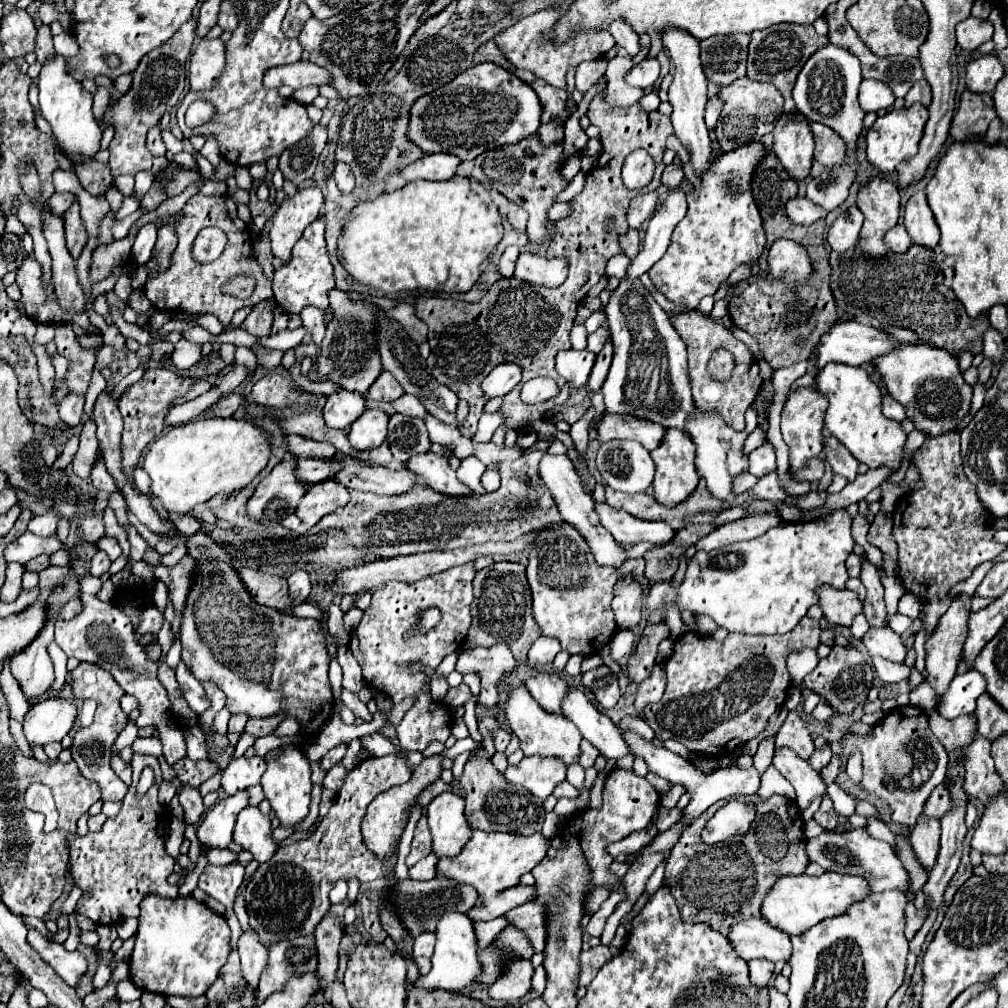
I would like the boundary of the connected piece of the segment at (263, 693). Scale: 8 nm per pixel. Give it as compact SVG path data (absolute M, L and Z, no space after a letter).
M202 530L188 538L188 552L198 560L198 576L194 590L190 590L190 602L186 602L186 614L182 616L182 660L200 682L212 680L222 692L226 692L226 706L232 714L244 712L250 718L266 718L284 712L286 716L300 720L304 734L318 734L328 722L334 706L332 688L328 682L330 658L320 624L312 618L296 618L292 614L254 604L234 574L234 560Z

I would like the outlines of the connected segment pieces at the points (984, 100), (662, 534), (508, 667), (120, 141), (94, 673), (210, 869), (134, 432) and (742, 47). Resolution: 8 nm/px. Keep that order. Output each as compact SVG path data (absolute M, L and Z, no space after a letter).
M966 90L960 96L960 104L952 120L950 136L956 142L966 142L966 140L984 136L994 118L996 118L996 110L992 104L992 96L974 94Z
M596 504L598 516L602 526L614 536L618 542L638 544L638 542L652 542L652 544L668 544L674 538L674 528L666 522L648 522L630 516L628 512L614 510L608 504Z
M506 644L464 652L464 656L458 656L456 662L456 672L480 674L482 692L478 700L484 706L486 702L494 702L494 704L498 702L498 682L502 680L504 674L512 672L514 668L516 668L516 660Z
M190 18L178 28L178 32L164 46L146 54L146 58L140 62L138 70L134 72L134 84L130 92L124 94L114 108L106 110L102 124L114 122L116 126L116 134L110 144L112 176L120 176L120 174L134 176L140 170L152 168L152 154L146 148L146 132L152 126L158 126L162 114L172 110L172 106L176 106L176 102L180 100L180 94L184 90L184 66L192 50L194 30L196 30L196 18Z
M80 662L80 666L72 672L72 688L74 688L74 696L77 699L83 701L94 699L98 702L94 722L88 728L80 728L74 734L74 742L70 748L72 760L78 764L78 770L88 780L98 782L100 790L102 790L102 800L122 800L128 792L128 786L110 768L110 756L112 756L114 740L128 724L128 716L120 708L120 696L124 696L124 690L114 682L114 678L110 674L106 674L106 670L94 666L94 664L88 664L88 662Z
M208 864L198 880L198 888L202 888L204 892L208 892L212 898L216 898L218 902L222 902L226 906L224 918L232 930L232 944L236 944L236 940L242 934L242 928L238 924L238 918L232 910L234 904L234 896L240 888L244 880L244 866L242 864L228 864L228 866L212 866Z
M146 368L144 376L134 382L132 386L128 386L122 396L118 400L118 408L124 420L124 428L122 428L122 440L120 440L120 450L122 450L122 470L126 472L130 486L134 486L134 478L132 472L138 466L138 458L142 454L142 450L146 448L148 442L152 442L156 436L162 434L164 430L164 416L170 410L170 402L174 398L184 396L190 386L194 384L194 378L184 378L178 376L172 368Z
M750 34L714 36L700 42L702 66L708 80L718 86L730 86L734 80L746 76Z

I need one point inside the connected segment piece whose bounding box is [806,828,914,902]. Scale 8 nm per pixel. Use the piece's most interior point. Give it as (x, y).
(856, 853)

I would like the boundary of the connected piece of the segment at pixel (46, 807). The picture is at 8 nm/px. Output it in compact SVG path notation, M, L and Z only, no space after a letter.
M42 784L30 786L26 790L26 794L24 794L24 802L26 802L26 808L30 808L34 812L42 812L46 816L46 824L44 824L43 832L56 830L56 806L52 802L50 788L46 788Z

